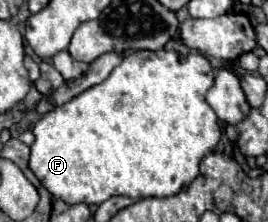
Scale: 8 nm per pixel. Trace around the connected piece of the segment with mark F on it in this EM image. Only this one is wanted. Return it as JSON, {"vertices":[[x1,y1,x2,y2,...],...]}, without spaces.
{"vertices":[[168,50,168,52,134,52,124,56,124,60,110,72,110,76,88,88,86,92,78,94,76,98,72,98,70,102,54,108,52,112,44,114,36,126,34,126,34,144,32,144,32,154,30,154,30,170,36,174,36,178,46,186,46,190,54,196,54,198,62,198,66,204,100,204,104,200,108,200,110,196,130,196,130,198,148,198,148,196,156,196,156,198,164,198,164,196,172,196,176,192,180,192,182,188,186,188,196,176,198,176,198,166,200,160,212,152,216,148,216,144,220,142,220,126,218,126,218,118,214,114,214,110,206,104,206,92,214,86,214,70,212,64,206,60,206,56,202,56,200,52,192,52,186,54,182,58,178,58,178,52]]}

